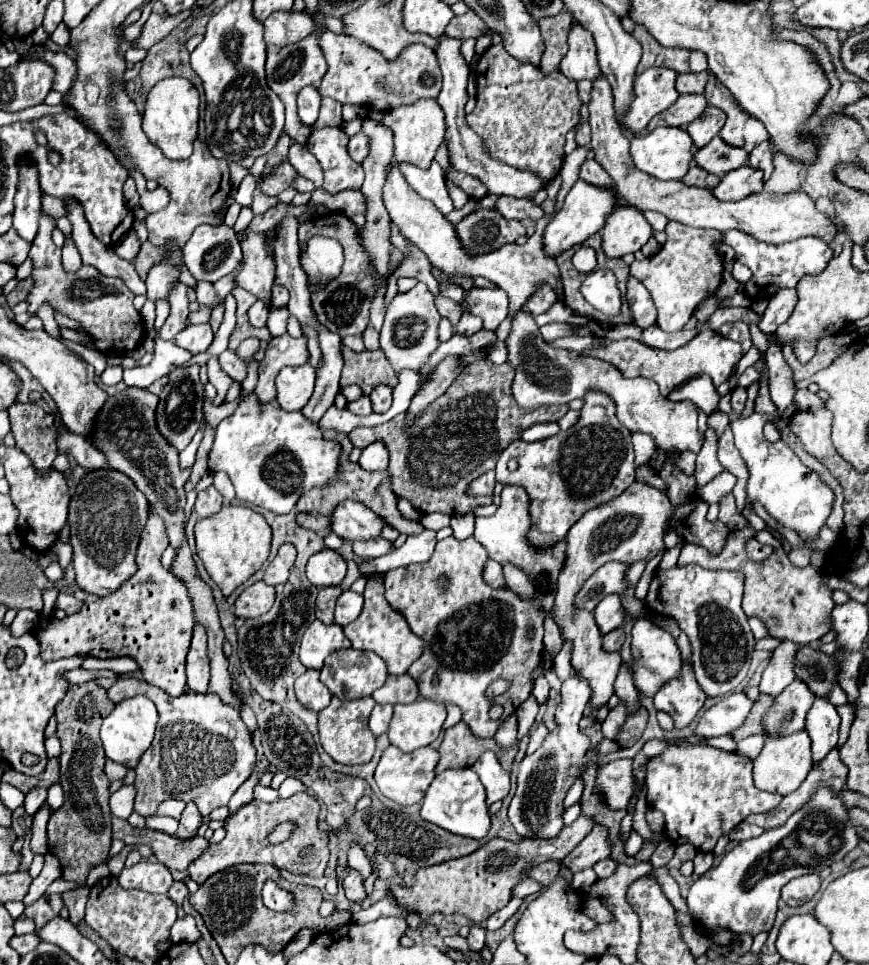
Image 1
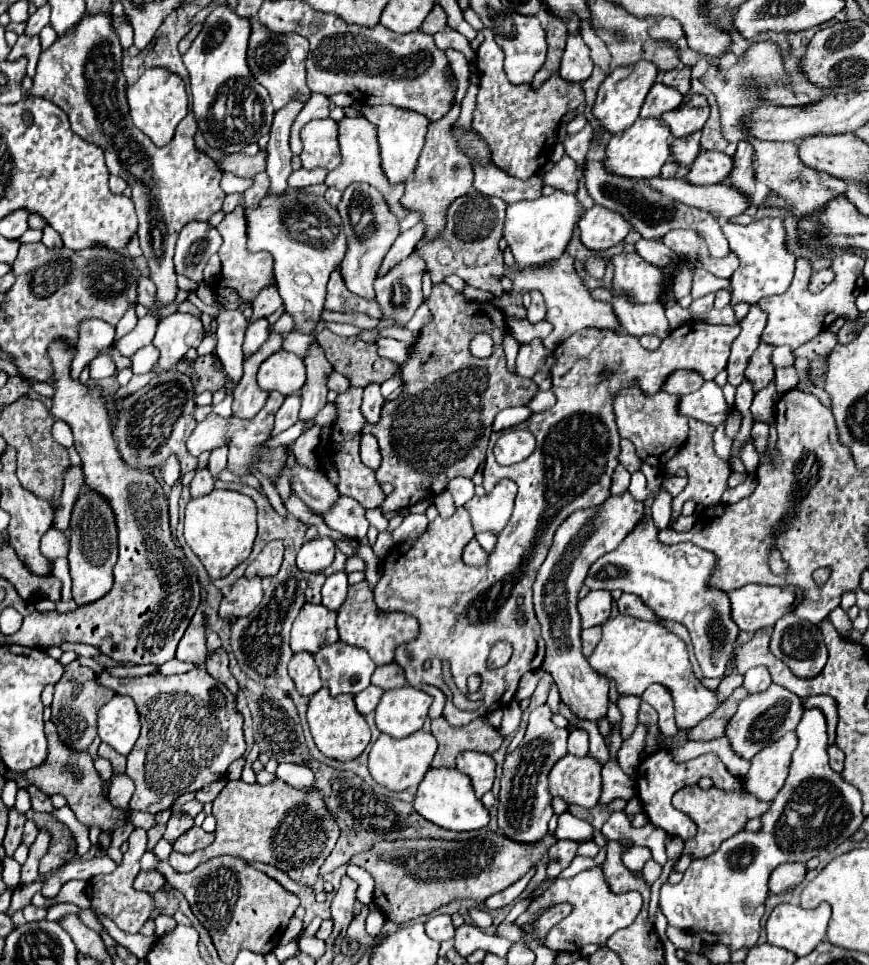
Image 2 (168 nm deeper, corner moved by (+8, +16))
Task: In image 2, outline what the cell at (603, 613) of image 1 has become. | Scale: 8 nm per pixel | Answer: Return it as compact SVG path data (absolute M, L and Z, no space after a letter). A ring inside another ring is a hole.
M595 590L589 592L585 598L579 600L579 616L581 616L581 628L601 626L609 614L611 614L611 592L607 590Z

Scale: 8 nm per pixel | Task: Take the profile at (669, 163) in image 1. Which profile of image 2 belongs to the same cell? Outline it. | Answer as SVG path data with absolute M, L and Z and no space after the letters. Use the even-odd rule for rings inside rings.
M637 118L631 128L625 132L613 134L605 144L605 160L603 166L609 174L625 176L631 180L647 180L659 176L661 166L671 156L671 134L669 128L663 126L657 118Z

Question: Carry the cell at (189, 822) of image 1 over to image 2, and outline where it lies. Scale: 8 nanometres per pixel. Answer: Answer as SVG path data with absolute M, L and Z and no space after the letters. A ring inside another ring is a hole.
M173 814L171 818L169 818L169 822L167 822L167 830L165 830L165 840L169 842L169 844L173 844L173 840L177 840L177 836L181 836L181 834L185 834L189 828L193 826L193 818L191 816L177 816L177 814Z

